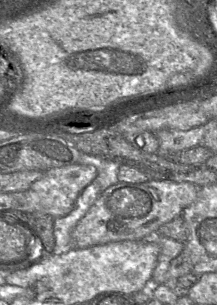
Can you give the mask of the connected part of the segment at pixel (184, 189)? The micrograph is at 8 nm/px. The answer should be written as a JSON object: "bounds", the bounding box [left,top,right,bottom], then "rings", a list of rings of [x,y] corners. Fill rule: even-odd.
{"bounds":[71,180,199,248],"rings":[[[149,180],[144,183],[118,182],[108,187],[71,233],[73,248],[87,248],[118,241],[139,241],[157,237],[159,228],[180,216],[198,197],[199,187],[189,182]]]}

